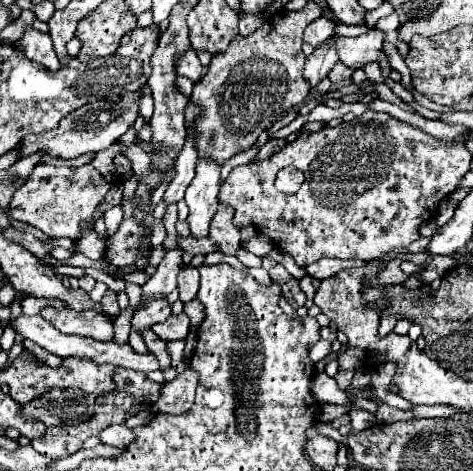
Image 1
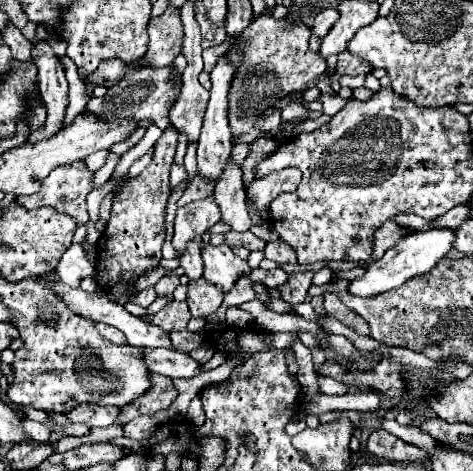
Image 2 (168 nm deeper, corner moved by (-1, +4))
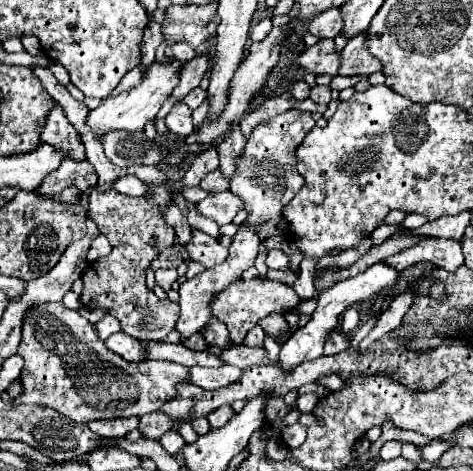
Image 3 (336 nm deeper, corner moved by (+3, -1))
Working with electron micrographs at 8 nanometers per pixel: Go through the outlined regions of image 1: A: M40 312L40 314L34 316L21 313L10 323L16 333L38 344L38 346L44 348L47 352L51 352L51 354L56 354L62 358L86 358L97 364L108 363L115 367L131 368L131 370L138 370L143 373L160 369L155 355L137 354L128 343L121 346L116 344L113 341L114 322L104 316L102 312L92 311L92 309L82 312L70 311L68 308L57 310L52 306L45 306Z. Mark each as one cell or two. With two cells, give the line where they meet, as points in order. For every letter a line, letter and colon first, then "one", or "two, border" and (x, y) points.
A: two, border (41, 313), (45, 319), (63, 333), (112, 341)

